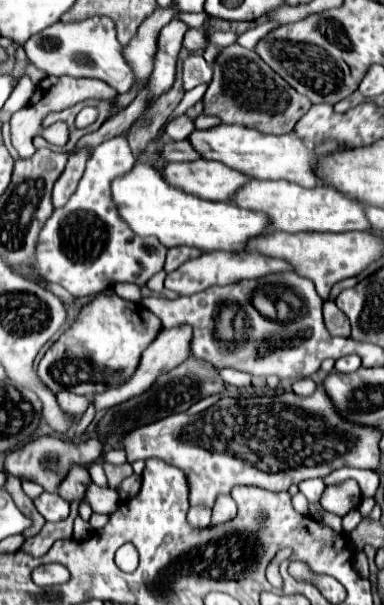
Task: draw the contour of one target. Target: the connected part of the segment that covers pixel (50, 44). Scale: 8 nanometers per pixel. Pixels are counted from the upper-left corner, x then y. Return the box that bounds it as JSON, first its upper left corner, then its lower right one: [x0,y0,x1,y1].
[24,18,122,90]

